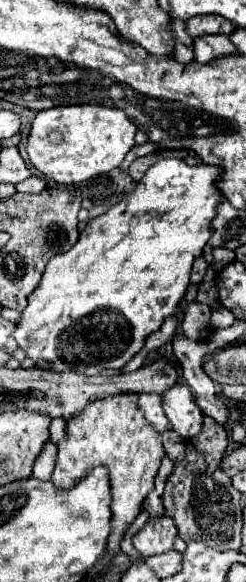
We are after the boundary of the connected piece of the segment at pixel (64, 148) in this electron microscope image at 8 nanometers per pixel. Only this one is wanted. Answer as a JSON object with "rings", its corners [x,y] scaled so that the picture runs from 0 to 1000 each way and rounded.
{"rings":[[[285,180],[163,191],[130,208],[106,263],[130,287],[187,308],[293,318],[472,290],[545,253],[553,215],[504,191],[415,180]]]}

